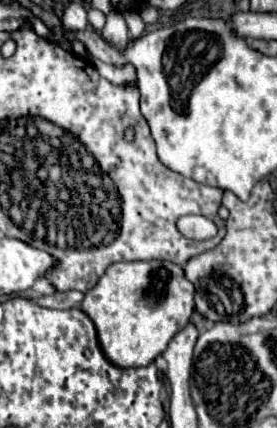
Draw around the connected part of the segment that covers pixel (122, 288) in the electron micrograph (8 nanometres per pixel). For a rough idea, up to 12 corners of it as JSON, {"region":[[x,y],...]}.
{"region":[[169,261],[115,263],[85,293],[103,355],[147,367],[189,323]]}

